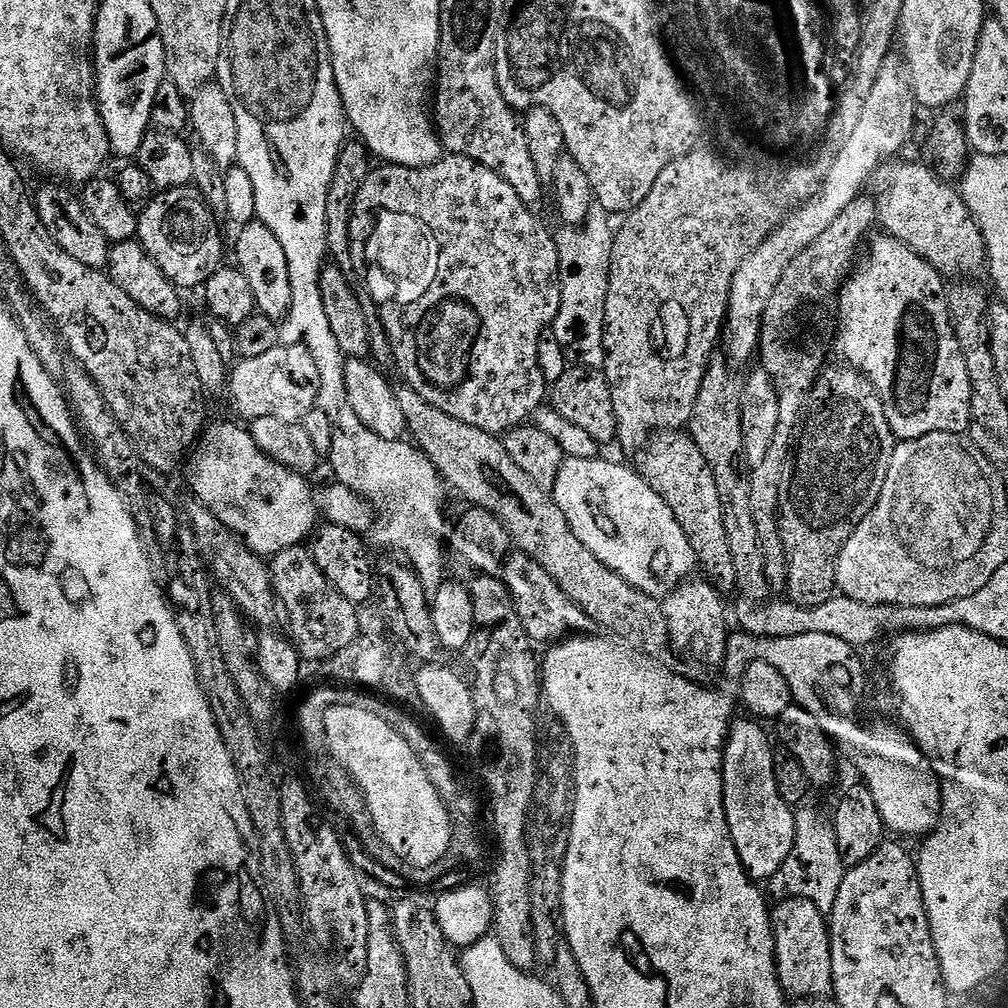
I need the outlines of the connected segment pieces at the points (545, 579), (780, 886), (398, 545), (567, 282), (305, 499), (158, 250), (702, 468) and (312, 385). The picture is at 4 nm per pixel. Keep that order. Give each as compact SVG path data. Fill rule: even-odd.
M516 550L509 555L502 565L502 579L509 594L512 596L513 608L525 627L526 634L532 640L533 645L551 646L573 634L580 634L585 631L584 627L589 627L590 621L584 615L584 611L577 606L572 599L530 558L525 552Z
M801 807L796 812L794 846L791 848L790 856L771 877L766 888L769 897L775 901L786 899L812 901L826 916L832 912L834 902L837 901L846 866L841 862L831 821L827 818L825 820L822 815L808 807Z
M371 434L368 436L368 440L364 440L364 452L368 452L368 468L364 468L364 464L360 464L360 468L352 468L352 472L344 472L344 478L339 483L344 483L346 480L352 480L352 484L356 484L356 493L355 495L371 502L378 509L378 515L373 523L372 535L374 534L375 540L384 548L392 550L404 557L402 557L412 568L416 576L422 582L423 589L426 590L429 596L436 594L437 590L441 588L442 584L445 581L446 576L444 576L444 566L442 564L442 558L444 556L444 548L440 545L440 539L445 539L446 528L444 532L444 492L446 493L446 485L443 480L440 479L440 471L438 471L435 466L433 466L428 457L420 451L419 448L413 446L411 443L404 444L403 439L399 440L381 440ZM372 452L380 452L380 468L372 468Z
M589 218L584 221L582 230L568 226L562 229L564 231L560 236L558 234L553 237L558 260L556 269L558 301L552 333L564 350L569 363L593 370L603 369L607 356L604 349L605 298L609 290L609 266L612 261L615 229L615 225L608 220Z
M209 423L189 453L185 470L196 500L261 558L299 547L307 539L306 526L319 523L319 507L313 489L308 489L309 481L265 455L247 427Z
M197 187L169 188L156 194L156 197L145 206L144 212L138 216L138 239L144 245L144 249L158 262L162 274L170 278L170 282L181 290L187 288L199 289L212 277L218 269L222 267L220 260L224 256L224 244L220 241L220 232L216 229L216 224L212 221L214 212L208 206Z
M660 430L644 445L639 453L638 471L644 481L670 506L676 521L682 526L694 550L699 567L712 579L713 589L733 591L736 588L736 562L732 556L730 539L723 522L722 500L718 482L696 445L696 436L687 436L684 430Z
M284 342L280 347L258 358L243 358L230 372L232 404L248 422L258 418L278 418L295 424L303 421L306 413L317 407L320 396L320 368L312 357L311 347L300 342Z

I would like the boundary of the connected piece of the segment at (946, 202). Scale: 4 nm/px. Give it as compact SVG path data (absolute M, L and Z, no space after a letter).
M927 163L895 164L888 166L893 168L883 169L888 189L878 196L878 220L881 225L884 223L883 231L910 246L910 250L919 252L920 257L945 278L972 278L975 272L983 273L988 262L987 247L964 197L951 183L941 180Z

